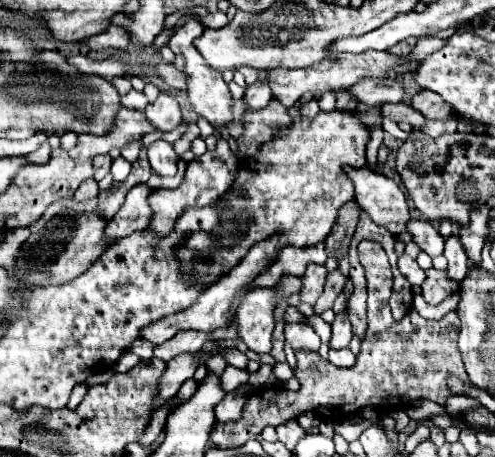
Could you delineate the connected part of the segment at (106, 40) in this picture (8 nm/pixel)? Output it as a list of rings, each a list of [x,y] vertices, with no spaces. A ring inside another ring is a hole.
[[[111,25],[103,33],[99,33],[95,37],[89,37],[85,43],[91,51],[105,51],[105,49],[127,47],[127,37],[125,37],[125,31],[119,25]]]

